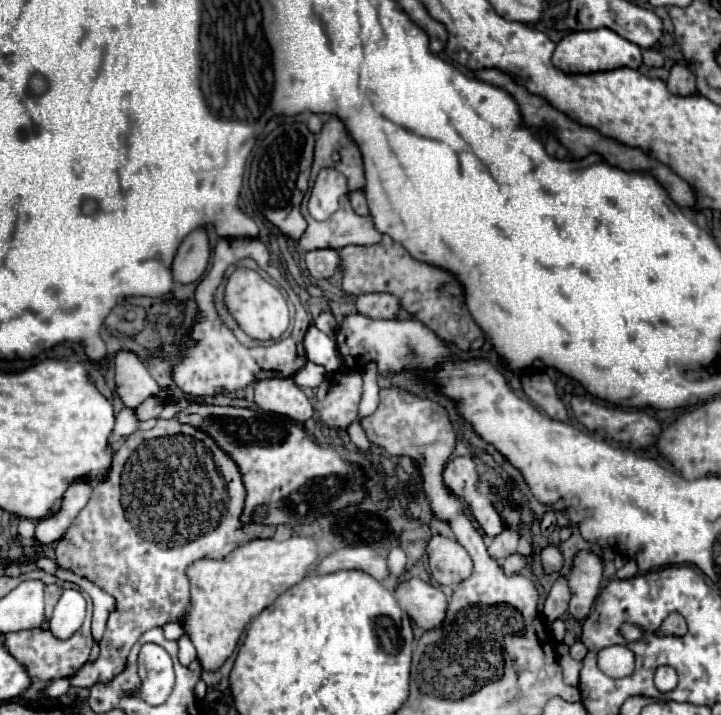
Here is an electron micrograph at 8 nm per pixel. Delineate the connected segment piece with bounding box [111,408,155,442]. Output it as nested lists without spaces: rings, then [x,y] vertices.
[[[125,408],[117,414],[117,424],[115,424],[115,432],[111,434],[111,442],[119,442],[121,438],[127,438],[137,430],[147,430],[153,426],[155,426],[155,420],[139,422],[139,420],[135,420],[135,412],[131,408]]]

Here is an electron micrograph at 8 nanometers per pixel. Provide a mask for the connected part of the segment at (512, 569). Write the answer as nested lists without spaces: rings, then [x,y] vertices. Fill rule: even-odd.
[[[511,554],[505,558],[505,564],[503,564],[503,570],[505,574],[517,574],[521,568],[525,568],[527,564],[527,558],[521,556],[521,554]]]

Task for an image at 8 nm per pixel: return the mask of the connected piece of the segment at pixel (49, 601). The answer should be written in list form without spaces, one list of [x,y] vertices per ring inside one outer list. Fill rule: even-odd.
[[[49,584],[47,590],[45,590],[45,618],[51,620],[51,614],[53,614],[53,604],[59,602],[63,594],[63,588],[59,584]]]

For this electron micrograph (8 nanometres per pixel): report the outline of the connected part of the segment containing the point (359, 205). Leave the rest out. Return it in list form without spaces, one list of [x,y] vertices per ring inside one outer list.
[[[349,190],[347,192],[349,200],[351,200],[351,206],[357,214],[363,214],[363,216],[369,216],[369,208],[367,208],[367,200],[365,200],[365,194],[363,190]]]

